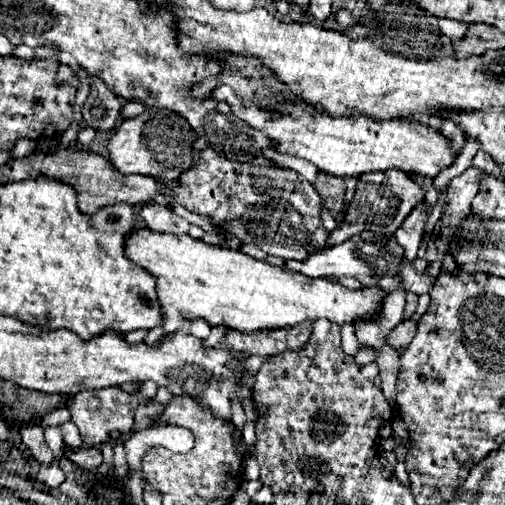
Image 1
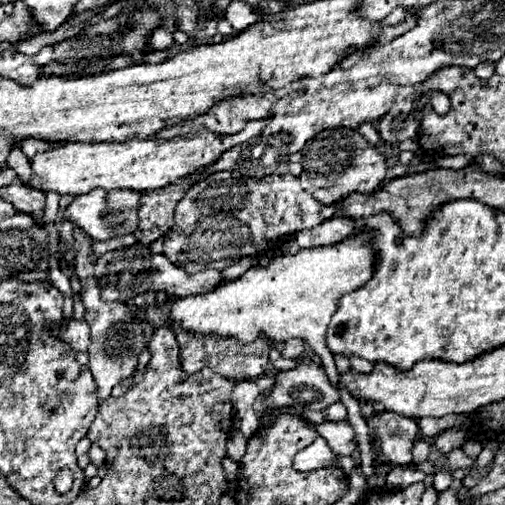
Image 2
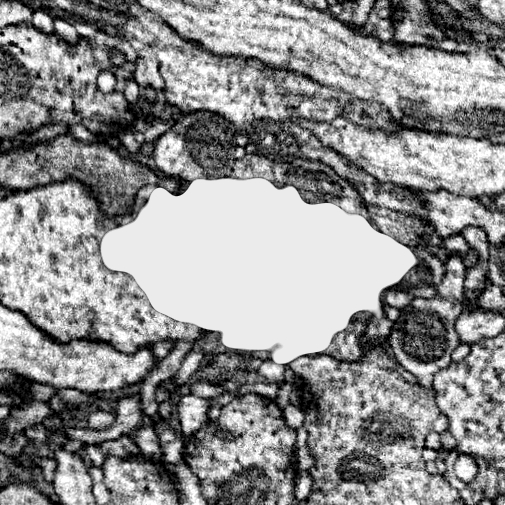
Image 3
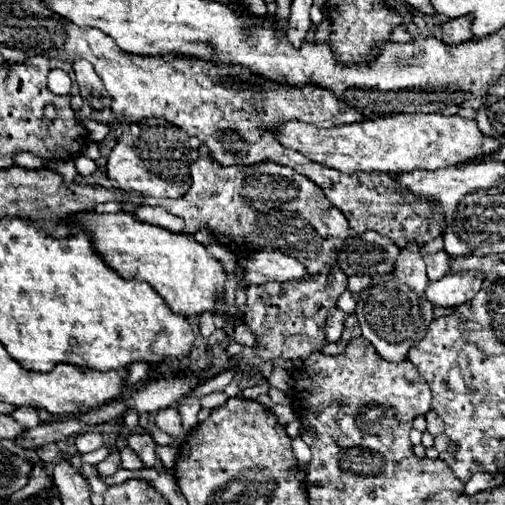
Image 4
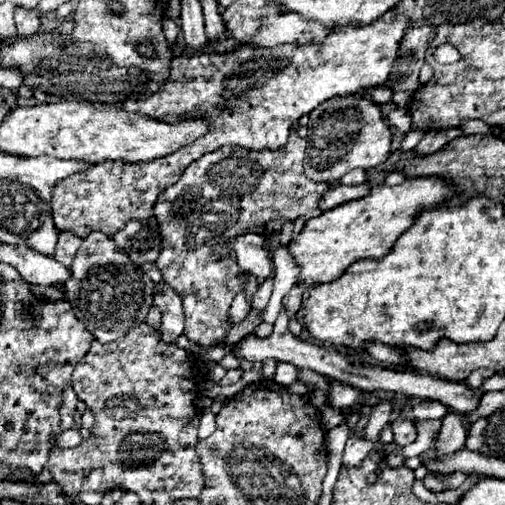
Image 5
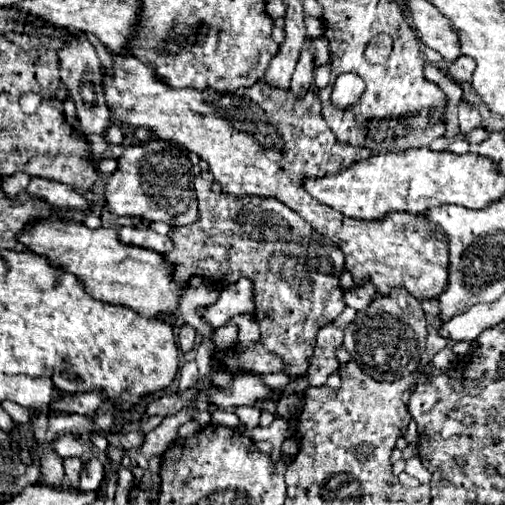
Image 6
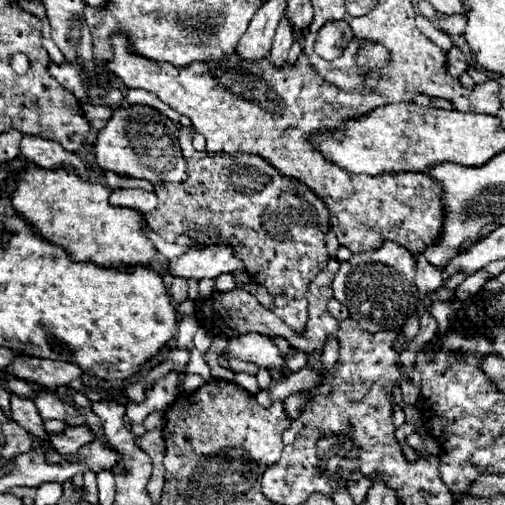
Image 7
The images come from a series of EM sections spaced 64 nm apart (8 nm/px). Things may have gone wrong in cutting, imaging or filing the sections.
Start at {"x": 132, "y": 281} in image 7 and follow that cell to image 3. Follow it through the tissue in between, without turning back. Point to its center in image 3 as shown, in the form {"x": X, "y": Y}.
{"x": 79, "y": 276}

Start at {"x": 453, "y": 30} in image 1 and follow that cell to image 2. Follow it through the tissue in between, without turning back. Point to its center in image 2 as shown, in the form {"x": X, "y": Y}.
{"x": 44, "y": 56}

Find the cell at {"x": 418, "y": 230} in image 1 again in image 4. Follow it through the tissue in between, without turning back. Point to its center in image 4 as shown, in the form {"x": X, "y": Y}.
{"x": 394, "y": 314}

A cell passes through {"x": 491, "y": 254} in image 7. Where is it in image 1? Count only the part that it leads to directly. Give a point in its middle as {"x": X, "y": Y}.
{"x": 401, "y": 337}

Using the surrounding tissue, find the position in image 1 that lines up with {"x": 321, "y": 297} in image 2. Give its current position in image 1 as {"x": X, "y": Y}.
{"x": 166, "y": 276}

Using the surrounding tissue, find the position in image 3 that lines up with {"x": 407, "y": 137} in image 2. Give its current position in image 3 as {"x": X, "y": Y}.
{"x": 139, "y": 116}

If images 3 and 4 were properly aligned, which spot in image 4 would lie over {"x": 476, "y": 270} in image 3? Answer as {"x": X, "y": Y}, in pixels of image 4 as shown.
{"x": 436, "y": 238}

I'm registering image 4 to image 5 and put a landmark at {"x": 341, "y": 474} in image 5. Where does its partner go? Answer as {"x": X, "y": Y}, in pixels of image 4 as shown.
{"x": 168, "y": 496}

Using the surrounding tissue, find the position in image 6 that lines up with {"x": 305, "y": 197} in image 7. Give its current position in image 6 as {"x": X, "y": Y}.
{"x": 320, "y": 245}

